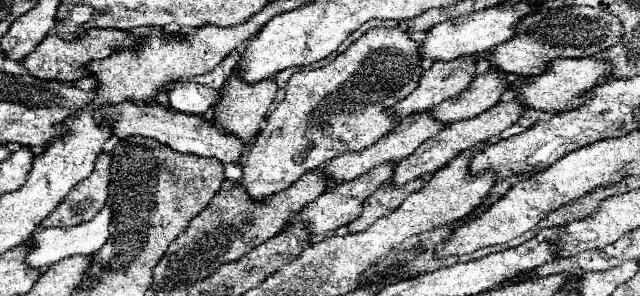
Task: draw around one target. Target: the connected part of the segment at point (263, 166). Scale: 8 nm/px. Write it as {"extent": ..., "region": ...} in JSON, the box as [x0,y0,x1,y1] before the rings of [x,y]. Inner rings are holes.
{"extent":[239,29,423,199],"region":[[[371,29],[339,53],[331,63],[311,71],[297,71],[287,83],[285,99],[267,117],[265,129],[261,129],[257,139],[251,143],[239,185],[247,187],[251,199],[265,199],[267,195],[287,189],[303,173],[327,163],[329,159],[335,159],[345,151],[357,151],[373,145],[399,123],[395,115],[387,113],[387,107],[397,105],[411,91],[415,91],[421,75],[423,69],[417,43],[401,29]]]}

